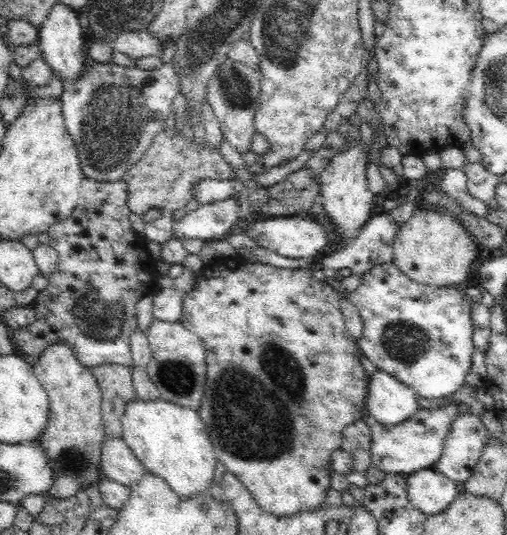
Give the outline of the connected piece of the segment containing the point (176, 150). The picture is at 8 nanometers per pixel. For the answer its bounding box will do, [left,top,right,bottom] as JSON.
[122,130,234,215]

